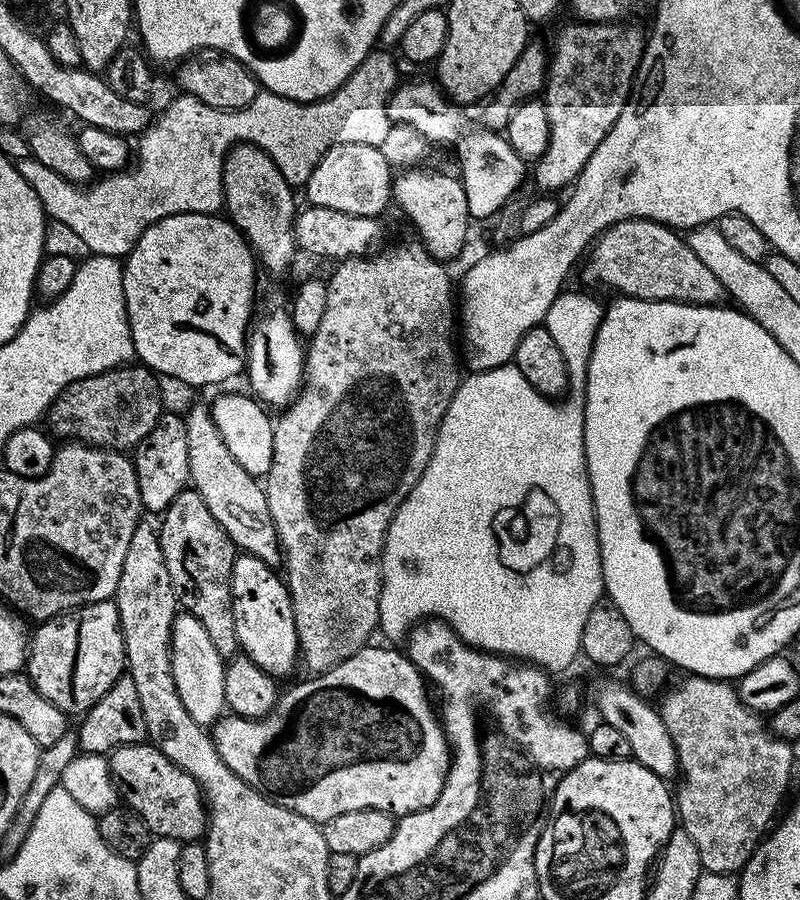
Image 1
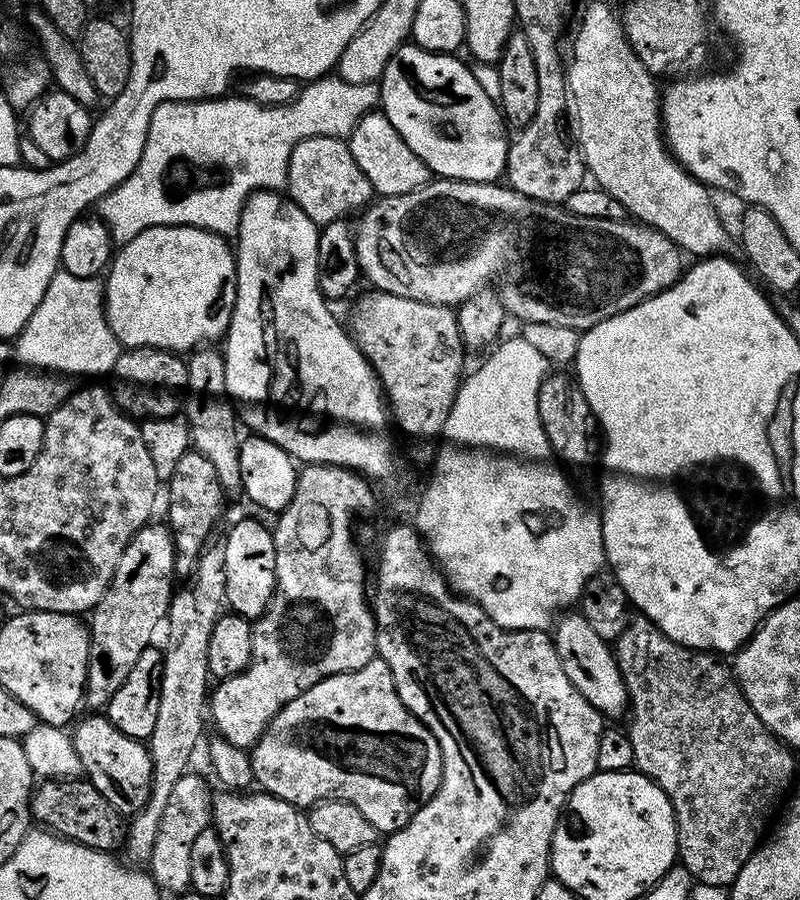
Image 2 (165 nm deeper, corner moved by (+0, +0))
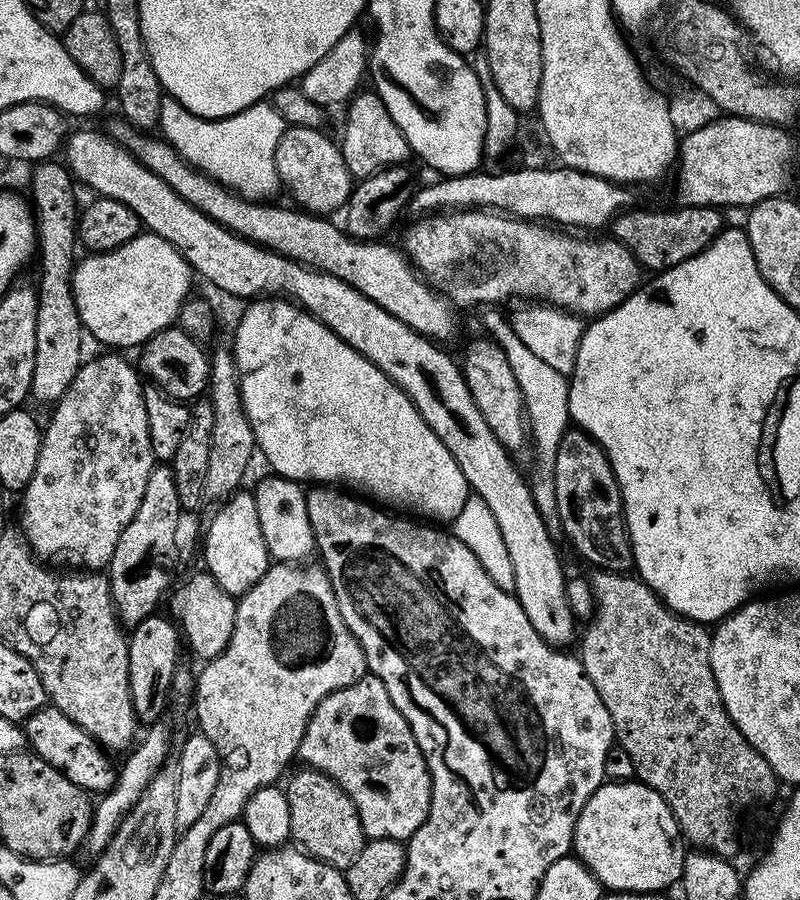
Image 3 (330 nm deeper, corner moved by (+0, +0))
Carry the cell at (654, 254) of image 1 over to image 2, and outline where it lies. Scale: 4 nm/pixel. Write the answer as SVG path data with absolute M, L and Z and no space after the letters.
M436 178L431 182L415 188L412 192L397 196L381 196L373 199L363 209L364 217L354 228L356 242L356 257L363 279L369 280L373 289L390 294L398 294L402 298L414 298L431 304L446 304L459 306L465 300L483 292L489 287L491 280L496 280L500 301L504 303L505 313L514 315L520 322L533 324L534 322L550 322L550 326L566 326L575 330L593 328L598 322L610 318L619 312L630 310L643 300L649 300L658 292L665 292L671 284L675 284L682 275L680 259L682 253L670 238L666 238L655 228L649 228L639 222L625 222L624 220L603 220L602 218L578 218L578 214L570 214L567 207L558 204L543 204L540 200L526 198L500 182L479 184L473 180L450 180Z

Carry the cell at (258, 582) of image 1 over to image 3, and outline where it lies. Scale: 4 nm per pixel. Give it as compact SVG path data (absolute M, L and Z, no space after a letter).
M237 490L219 505L204 532L203 567L226 590L237 598L251 590L266 574L270 566L268 547L262 538L262 526L258 522L258 506L251 491Z

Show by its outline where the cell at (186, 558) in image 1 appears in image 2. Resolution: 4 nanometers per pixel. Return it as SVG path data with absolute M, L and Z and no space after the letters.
M189 450L182 454L174 474L166 482L168 488L168 520L166 527L176 545L176 576L191 577L196 570L200 553L213 539L212 531L220 520L220 503L226 500L224 487L218 482L218 473L201 452Z

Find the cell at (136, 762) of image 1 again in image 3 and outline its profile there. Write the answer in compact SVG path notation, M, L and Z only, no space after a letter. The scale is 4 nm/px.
M45 704L28 716L24 722L24 729L25 739L33 753L57 768L66 778L70 778L70 782L74 782L89 794L95 794L95 792L105 794L112 789L118 771L117 765L112 765L113 757L101 748L93 736L86 734L82 726L66 718L66 714L62 714L57 707Z

